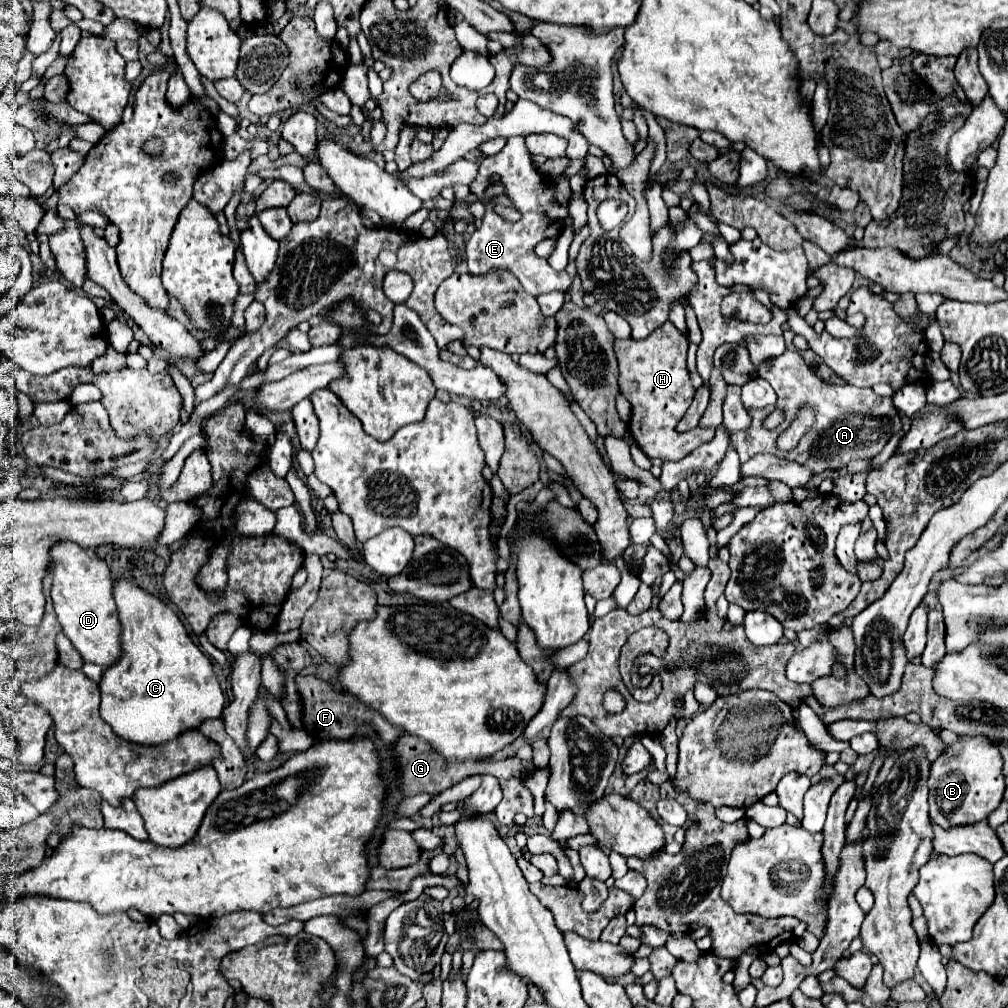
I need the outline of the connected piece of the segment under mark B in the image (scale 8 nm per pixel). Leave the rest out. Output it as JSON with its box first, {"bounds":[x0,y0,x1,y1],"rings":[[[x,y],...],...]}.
{"bounds":[928,736,1004,828],"rings":[[[958,736],[956,742],[948,744],[948,750],[932,762],[932,770],[928,776],[928,804],[930,818],[942,828],[974,824],[984,820],[992,810],[998,808],[1004,794],[1004,774],[1002,774],[1002,754],[998,746],[984,736],[968,738]]]}

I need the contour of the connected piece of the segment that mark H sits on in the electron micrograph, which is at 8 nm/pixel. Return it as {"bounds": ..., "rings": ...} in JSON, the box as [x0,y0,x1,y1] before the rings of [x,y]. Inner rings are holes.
{"bounds":[614,320,712,460],"rings":[[[670,320],[656,328],[646,340],[628,338],[614,342],[614,352],[620,364],[618,384],[626,400],[632,404],[632,420],[628,430],[634,436],[638,448],[650,458],[680,460],[696,446],[712,440],[712,428],[694,428],[682,434],[676,432],[676,424],[688,410],[696,392],[686,370],[686,350],[688,338],[680,334],[680,330]]]}

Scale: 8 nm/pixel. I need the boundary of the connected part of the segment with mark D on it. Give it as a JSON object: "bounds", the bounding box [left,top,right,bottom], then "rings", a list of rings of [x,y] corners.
{"bounds":[50,540,120,668],"rings":[[[64,540],[50,548],[52,574],[52,602],[64,634],[82,654],[84,662],[108,668],[120,654],[120,622],[112,596],[112,576],[102,558],[94,550],[82,548],[76,542]]]}

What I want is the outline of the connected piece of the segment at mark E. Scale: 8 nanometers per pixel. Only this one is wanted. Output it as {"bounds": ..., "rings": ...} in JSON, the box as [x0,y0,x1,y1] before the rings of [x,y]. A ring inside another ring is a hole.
{"bounds":[466,136,572,296],"rings":[[[522,136],[508,138],[502,152],[482,160],[478,178],[470,184],[472,194],[476,194],[478,198],[484,194],[490,174],[498,174],[502,178],[502,184],[506,186],[506,194],[512,198],[512,202],[518,208],[518,212],[522,214],[522,218],[518,222],[508,224],[498,214],[494,214],[494,210],[488,206],[482,226],[466,242],[466,262],[468,262],[470,274],[488,274],[488,270],[508,270],[510,274],[514,274],[520,280],[524,290],[532,296],[552,292],[554,288],[562,290],[562,292],[568,290],[572,280],[566,274],[566,270],[556,272],[550,268],[550,264],[546,260],[542,260],[534,254],[534,246],[538,244],[538,240],[552,238],[562,232],[564,220],[568,216],[568,208],[560,208],[554,202],[552,184],[546,184],[542,180],[542,176],[532,168],[532,154],[528,154],[528,148],[524,146]],[[554,274],[558,274],[556,284],[554,284]]]}

